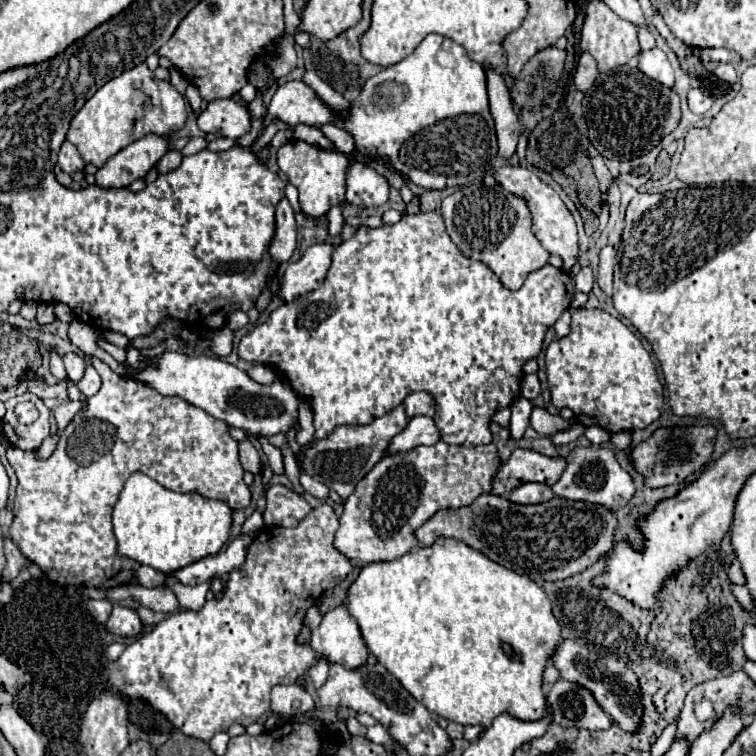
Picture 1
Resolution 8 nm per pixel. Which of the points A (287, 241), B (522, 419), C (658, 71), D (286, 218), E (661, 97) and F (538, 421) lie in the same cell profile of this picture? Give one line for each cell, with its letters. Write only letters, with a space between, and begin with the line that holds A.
A D
B
C
E
F

